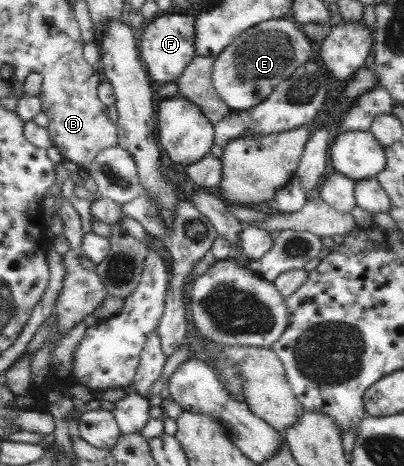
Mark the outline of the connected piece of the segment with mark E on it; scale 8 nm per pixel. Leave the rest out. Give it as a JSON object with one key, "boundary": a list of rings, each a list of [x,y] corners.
{"boundary":[[[270,19],[246,29],[215,57],[213,81],[219,97],[233,110],[246,110],[261,104],[277,84],[289,79],[293,72],[312,57],[311,40],[294,22]]]}

